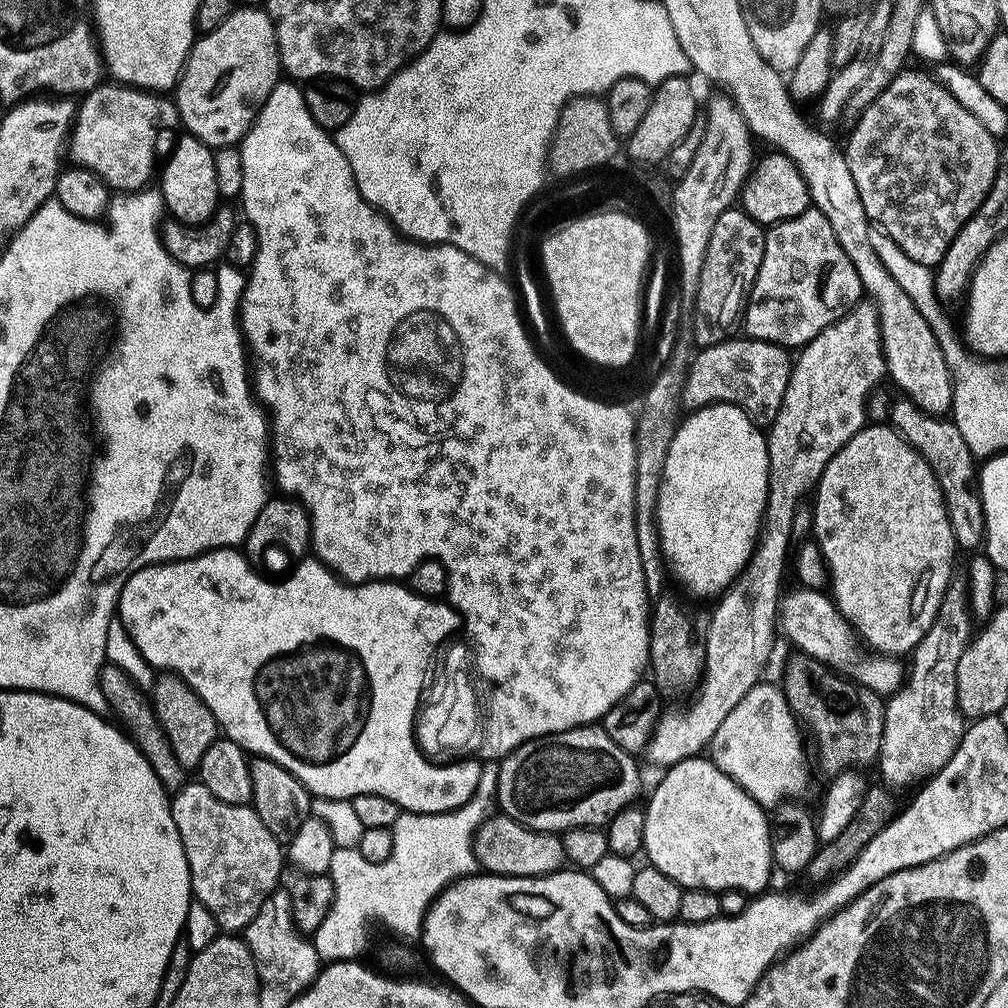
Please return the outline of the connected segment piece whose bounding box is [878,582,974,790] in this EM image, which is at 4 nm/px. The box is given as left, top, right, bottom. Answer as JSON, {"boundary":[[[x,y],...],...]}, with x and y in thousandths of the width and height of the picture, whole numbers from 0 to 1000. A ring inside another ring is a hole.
{"boundary":[[[944,578],[927,621],[923,621],[923,629],[904,648],[905,663],[903,659],[897,679],[880,695],[879,728],[871,763],[877,773],[874,775],[886,784],[908,783],[924,774],[950,748],[950,740],[954,740],[958,715],[950,700],[950,659],[966,630],[964,615],[961,580]]]}

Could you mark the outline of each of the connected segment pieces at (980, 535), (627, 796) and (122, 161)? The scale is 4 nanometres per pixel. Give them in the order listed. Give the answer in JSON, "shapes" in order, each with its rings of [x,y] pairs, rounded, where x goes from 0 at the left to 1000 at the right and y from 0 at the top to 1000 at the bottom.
{"shapes":[[[[893,395],[885,405],[884,424],[892,429],[893,433],[903,442],[907,442],[919,454],[923,466],[933,476],[933,485],[938,498],[938,506],[942,510],[942,522],[946,526],[948,541],[953,546],[960,546],[962,550],[975,543],[978,533],[977,507],[970,484],[969,455],[954,427],[943,416],[924,413],[915,408],[905,397]]],[[[595,720],[567,722],[564,726],[527,734],[506,747],[495,759],[495,805],[515,817],[523,817],[531,825],[559,827],[570,821],[602,822],[603,816],[613,812],[617,804],[634,795],[631,793],[635,790],[635,762],[631,754],[628,747],[617,744],[617,740],[609,737]]],[[[114,81],[104,82],[98,87],[94,87],[92,91],[86,92],[78,100],[79,103],[79,116],[75,119],[75,124],[71,127],[71,160],[70,162],[77,167],[84,167],[89,169],[93,173],[97,173],[97,177],[101,177],[107,182],[107,186],[111,188],[112,191],[119,192],[119,190],[139,190],[147,182],[151,179],[151,174],[156,174],[157,163],[155,167],[155,158],[159,155],[159,142],[163,139],[163,134],[166,131],[171,131],[174,127],[180,126],[179,122],[179,110],[175,108],[174,102],[166,94],[152,93],[149,91],[143,91],[140,87],[129,87],[122,83],[116,83]]]]}

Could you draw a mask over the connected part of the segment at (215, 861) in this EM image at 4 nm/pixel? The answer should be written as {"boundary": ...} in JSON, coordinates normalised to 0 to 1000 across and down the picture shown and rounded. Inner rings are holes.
{"boundary":[[[200,777],[184,778],[170,795],[173,819],[177,819],[188,859],[191,890],[212,907],[219,926],[245,926],[264,891],[279,880],[284,865],[284,845],[279,834],[264,823],[253,802],[216,796]]]}

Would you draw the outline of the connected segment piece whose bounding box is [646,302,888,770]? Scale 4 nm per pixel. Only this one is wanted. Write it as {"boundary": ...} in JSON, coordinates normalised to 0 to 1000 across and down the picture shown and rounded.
{"boundary":[[[865,300],[850,302],[830,321],[812,331],[808,339],[799,341],[789,354],[776,407],[760,433],[762,500],[758,504],[750,546],[734,574],[717,588],[715,599],[702,615],[698,670],[692,679],[694,691],[684,702],[660,705],[643,738],[641,753],[652,758],[655,764],[691,753],[697,747],[694,745],[705,739],[716,716],[728,708],[728,700],[759,674],[758,666],[766,655],[770,627],[772,631],[772,610],[779,586],[778,566],[784,563],[786,531],[790,528],[794,499],[802,487],[803,491],[813,481],[825,455],[855,426],[862,424],[861,396],[880,373],[872,308]]]}

